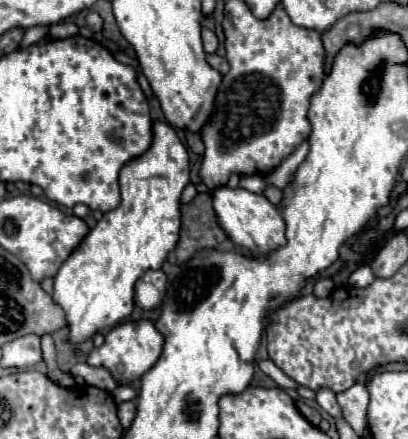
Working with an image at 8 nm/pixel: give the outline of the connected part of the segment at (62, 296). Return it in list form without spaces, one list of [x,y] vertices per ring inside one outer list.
[[[154,122],[154,142],[146,154],[128,162],[120,172],[122,202],[118,208],[106,212],[96,228],[80,242],[54,276],[54,302],[62,306],[68,322],[68,342],[80,344],[92,338],[98,330],[114,328],[134,310],[134,284],[146,270],[158,270],[168,252],[174,250],[180,232],[180,194],[190,182],[188,154],[172,126]]]

